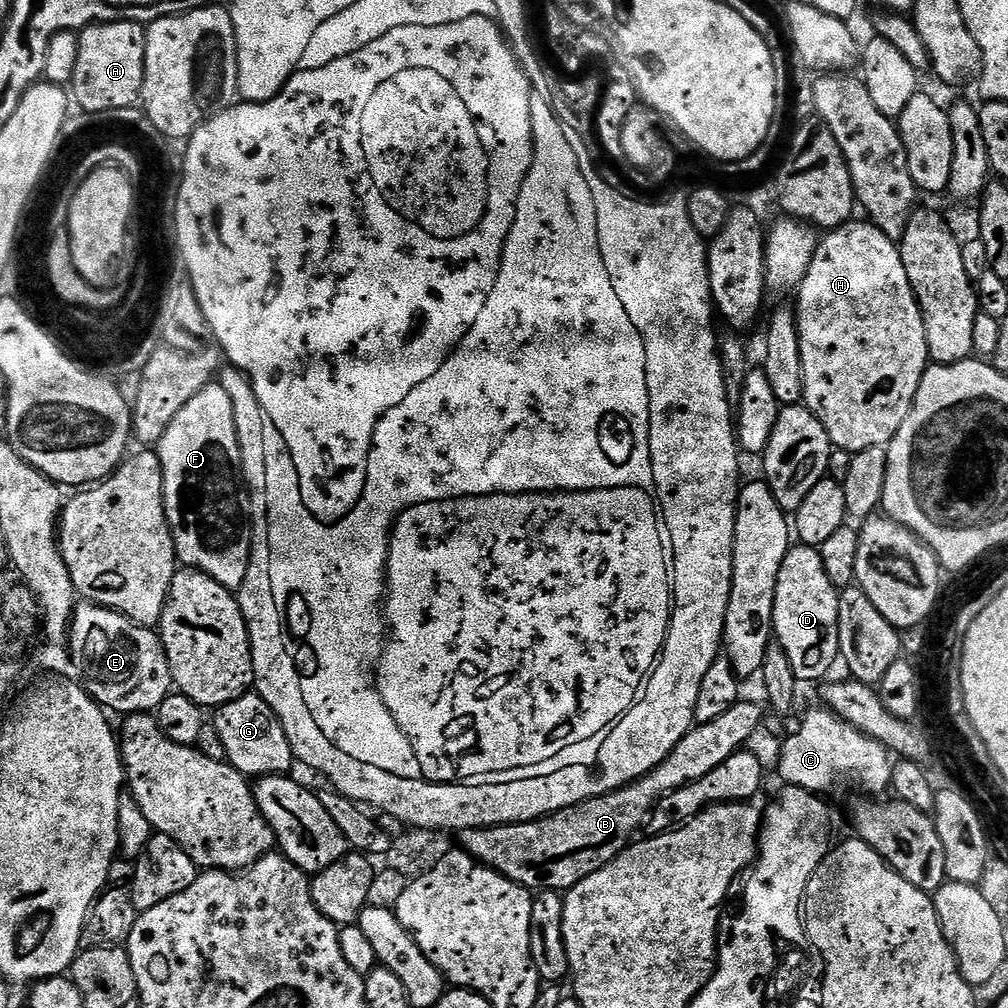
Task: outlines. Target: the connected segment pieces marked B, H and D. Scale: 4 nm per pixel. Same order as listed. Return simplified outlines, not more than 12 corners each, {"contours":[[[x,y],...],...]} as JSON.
{"contours":[[[765,705],[696,724],[658,767],[459,847],[526,889],[567,893],[633,843],[662,797],[741,751]],[[819,241],[795,297],[803,407],[886,446],[930,367],[897,241]],[[789,547],[774,636],[797,681],[840,660],[840,592],[819,548]]]}

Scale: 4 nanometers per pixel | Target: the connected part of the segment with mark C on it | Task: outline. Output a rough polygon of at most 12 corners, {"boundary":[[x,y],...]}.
{"boundary":[[823,706],[780,748],[780,776],[817,794],[840,778],[892,787],[893,757]]}

